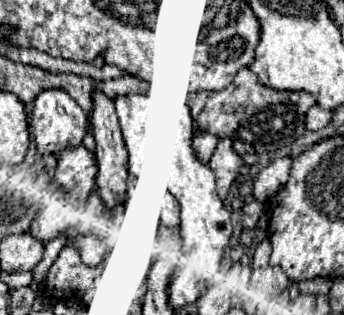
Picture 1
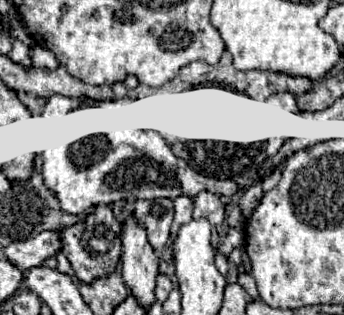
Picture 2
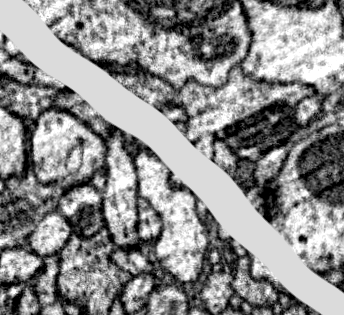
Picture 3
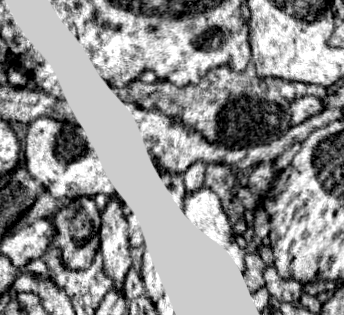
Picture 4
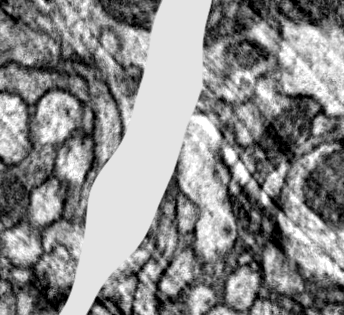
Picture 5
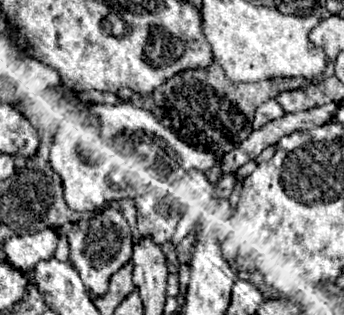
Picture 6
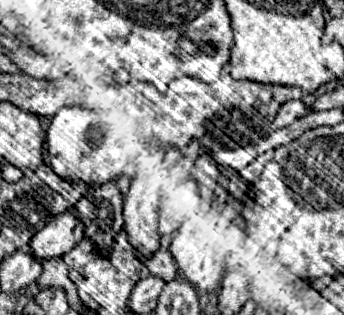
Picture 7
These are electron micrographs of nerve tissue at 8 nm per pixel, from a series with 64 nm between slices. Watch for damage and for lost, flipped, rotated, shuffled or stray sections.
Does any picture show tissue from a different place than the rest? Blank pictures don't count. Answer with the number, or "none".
none

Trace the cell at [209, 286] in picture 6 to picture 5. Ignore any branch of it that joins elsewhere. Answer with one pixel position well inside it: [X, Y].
[199, 173]

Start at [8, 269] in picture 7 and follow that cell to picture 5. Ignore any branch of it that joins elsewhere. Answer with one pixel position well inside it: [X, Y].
[22, 248]

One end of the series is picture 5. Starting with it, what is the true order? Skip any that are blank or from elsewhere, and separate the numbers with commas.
5, 1, 3, 7, 4, 2, 6

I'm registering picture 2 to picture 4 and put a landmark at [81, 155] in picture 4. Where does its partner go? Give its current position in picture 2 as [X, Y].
[101, 154]

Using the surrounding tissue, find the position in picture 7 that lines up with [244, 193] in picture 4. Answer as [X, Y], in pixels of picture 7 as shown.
[225, 195]

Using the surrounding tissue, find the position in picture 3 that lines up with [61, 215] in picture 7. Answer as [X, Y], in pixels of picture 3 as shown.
[43, 222]

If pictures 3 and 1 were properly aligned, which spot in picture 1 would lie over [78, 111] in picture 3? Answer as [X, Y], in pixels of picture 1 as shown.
[70, 92]

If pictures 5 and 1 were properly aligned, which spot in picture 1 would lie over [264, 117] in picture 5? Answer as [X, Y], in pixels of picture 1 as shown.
[244, 107]

